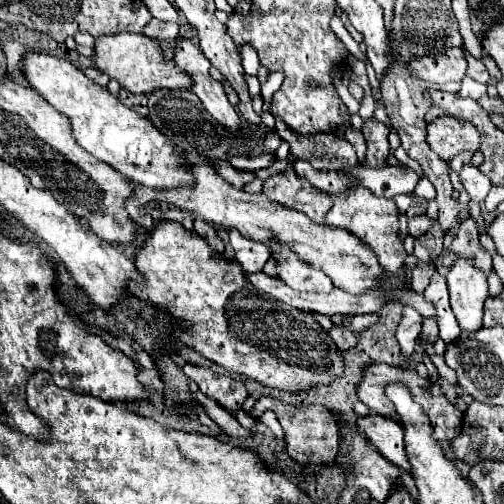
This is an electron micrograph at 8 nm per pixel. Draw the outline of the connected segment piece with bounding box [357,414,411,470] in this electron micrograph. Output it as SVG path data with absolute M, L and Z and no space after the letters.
M369 414L369 416L359 416L357 426L363 428L369 442L377 448L377 452L385 460L389 460L391 464L403 470L411 470L407 456L405 456L403 428L399 426L399 422L391 418L381 418L377 414Z

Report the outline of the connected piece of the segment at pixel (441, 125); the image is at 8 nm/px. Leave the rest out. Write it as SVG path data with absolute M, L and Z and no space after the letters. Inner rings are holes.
M441 116L427 126L427 142L433 152L439 154L441 160L451 160L461 150L479 150L479 134L477 130L463 120Z

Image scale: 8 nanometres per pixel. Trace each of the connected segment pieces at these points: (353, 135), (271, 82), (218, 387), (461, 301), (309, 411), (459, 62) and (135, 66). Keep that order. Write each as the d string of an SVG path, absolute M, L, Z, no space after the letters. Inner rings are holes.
M351 126L345 128L345 138L347 138L347 140L351 142L351 146L357 150L357 158L359 158L361 162L365 160L367 150L367 145L362 135L360 130L351 128Z
M278 71L270 73L266 81L261 84L261 95L263 97L263 111L269 111L271 99L274 93L281 87L283 80L283 73Z
M185 362L183 372L191 380L197 382L201 392L215 398L229 412L235 412L237 408L241 408L245 398L247 398L247 388L245 388L245 384L241 380L229 378L225 374L217 374L211 368L203 368L203 366L197 366L193 362Z
M457 258L449 268L447 286L451 294L451 310L465 332L483 326L483 302L487 298L487 274L479 270L473 258Z
M263 396L257 400L255 408L251 410L253 418L259 418L265 410L273 410L277 414L277 420L281 422L285 430L285 438L289 442L289 454L293 460L301 464L333 464L339 448L339 432L337 424L333 422L333 416L323 406L289 406L283 404L277 398Z
M447 48L443 54L435 56L423 56L409 64L409 68L423 80L429 80L433 84L441 82L459 82L465 76L465 56L461 48Z
M105 34L95 38L91 62L99 72L117 80L121 88L125 88L131 94L151 94L159 88L189 88L191 78L173 64L173 46L175 42L157 46L157 42L149 40L143 34ZM163 58L171 58L171 62L163 62Z

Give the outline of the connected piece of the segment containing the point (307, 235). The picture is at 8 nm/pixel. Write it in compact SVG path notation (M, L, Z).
M207 162L207 164L193 164L189 166L193 170L193 178L197 186L183 186L181 190L149 190L147 186L133 184L133 196L125 200L125 208L133 220L139 218L139 208L147 204L149 200L165 200L181 210L191 212L193 216L199 216L213 224L215 228L237 228L243 236L269 242L271 238L279 238L281 242L291 244L291 248L311 266L325 270L333 284L349 294L363 294L371 288L379 286L379 276L383 274L383 268L379 266L375 254L359 242L353 234L349 234L343 228L327 226L327 224L315 224L307 216L303 216L297 210L285 208L279 202L271 202L265 194L249 194L245 190L237 190L229 182L225 182L219 172Z

